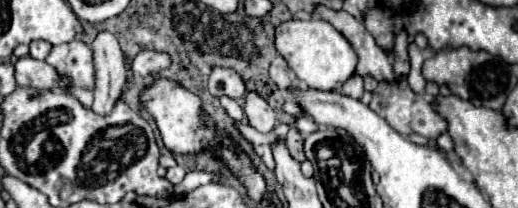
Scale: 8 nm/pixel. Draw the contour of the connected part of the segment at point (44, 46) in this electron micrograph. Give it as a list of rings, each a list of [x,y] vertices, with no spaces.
[[[37,40],[37,42],[31,42],[29,48],[31,48],[31,58],[35,58],[35,60],[45,60],[45,56],[47,56],[49,50],[51,50],[51,44],[45,42],[45,40]]]

